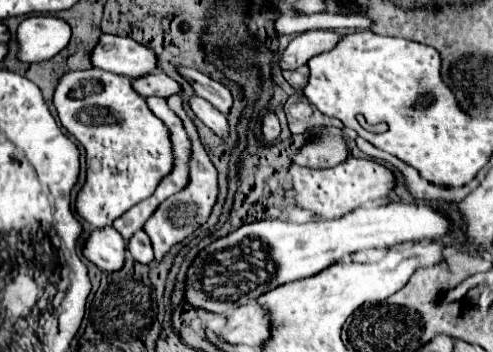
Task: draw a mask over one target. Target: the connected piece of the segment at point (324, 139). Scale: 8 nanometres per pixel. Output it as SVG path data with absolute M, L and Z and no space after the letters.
M316 126L308 130L308 140L293 162L308 168L334 168L348 158L348 138L340 128Z

